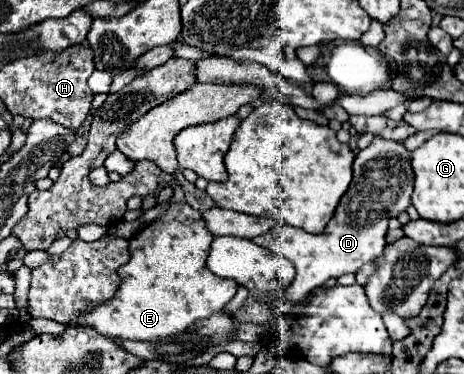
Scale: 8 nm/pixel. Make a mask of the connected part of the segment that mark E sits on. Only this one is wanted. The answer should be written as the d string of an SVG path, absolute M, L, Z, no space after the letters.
M187 202L171 204L157 220L145 226L129 240L131 260L119 268L121 286L113 300L103 306L93 306L85 316L79 318L79 326L91 326L107 338L133 338L133 340L163 340L169 336L183 334L197 318L209 318L221 312L223 306L237 294L237 282L215 276L205 260L211 246L213 234L207 230L203 214L191 208Z

